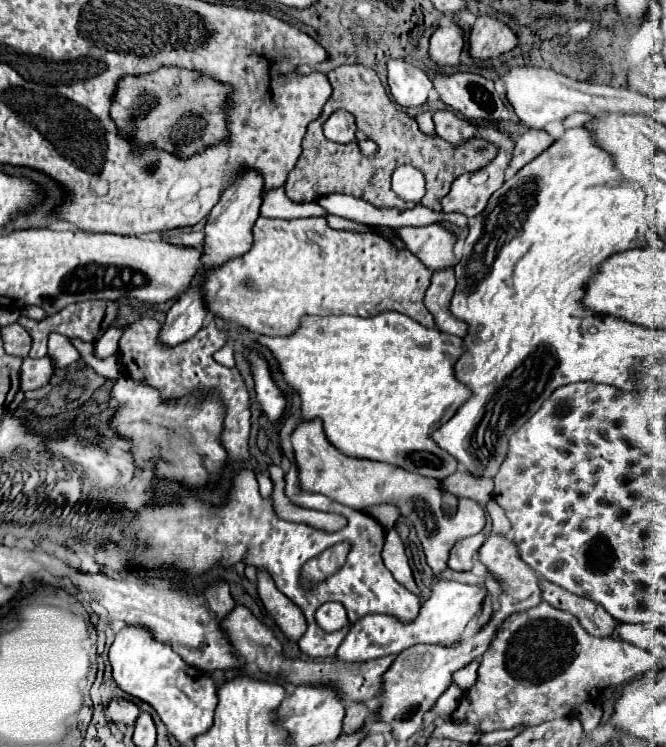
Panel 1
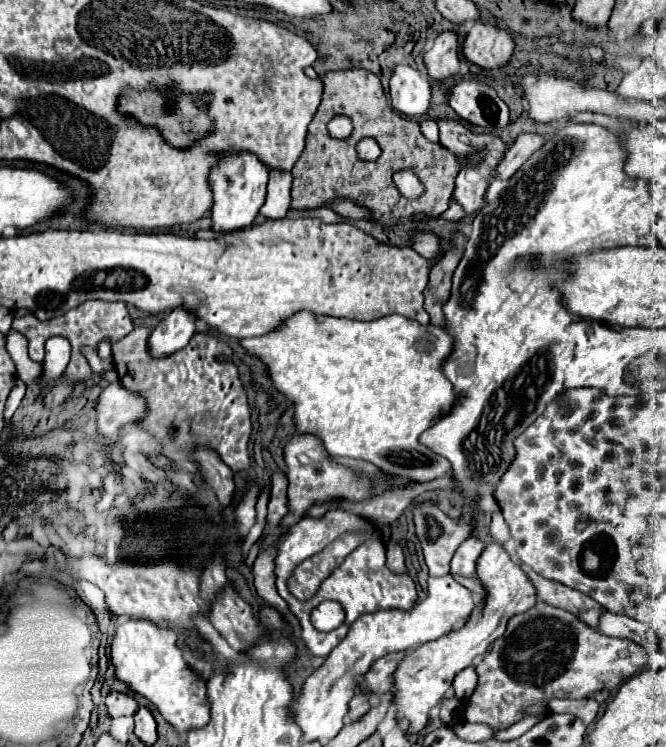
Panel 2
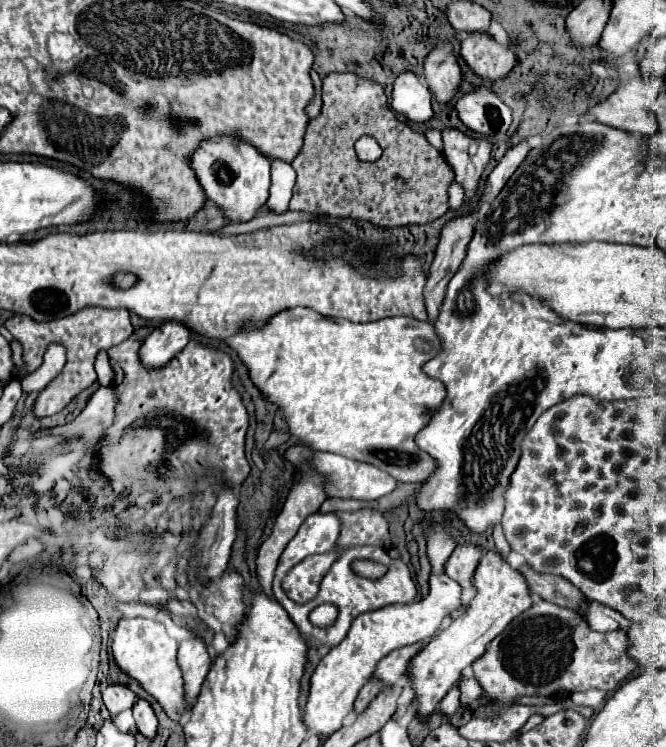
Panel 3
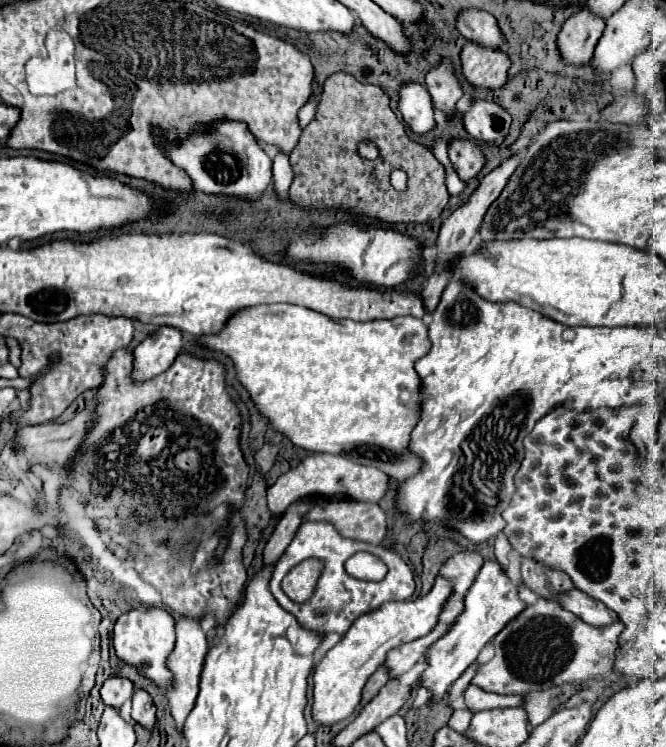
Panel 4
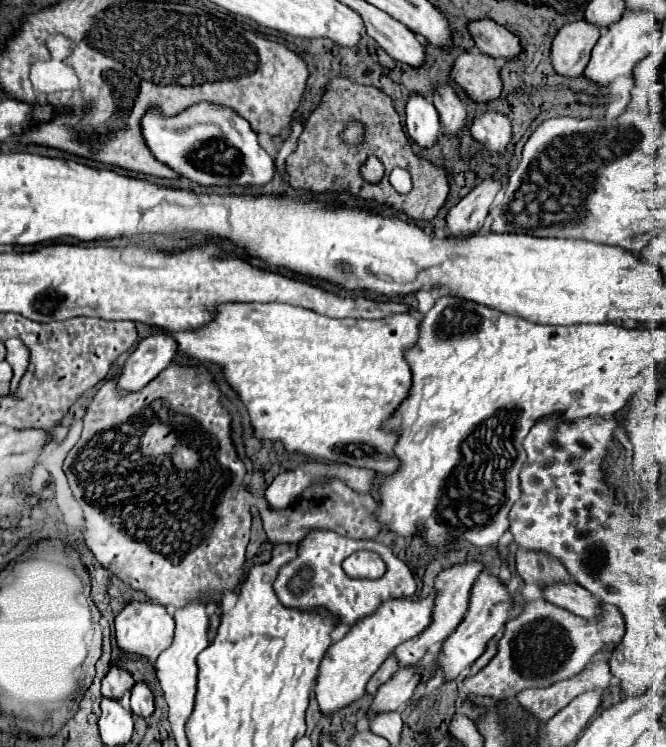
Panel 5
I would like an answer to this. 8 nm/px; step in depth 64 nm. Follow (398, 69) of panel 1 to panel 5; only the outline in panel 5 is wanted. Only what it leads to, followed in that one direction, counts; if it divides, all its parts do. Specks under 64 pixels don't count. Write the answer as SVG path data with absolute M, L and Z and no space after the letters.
M410 92L406 100L406 128L408 134L420 144L420 146L432 146L436 144L440 136L440 120L434 104L418 94Z

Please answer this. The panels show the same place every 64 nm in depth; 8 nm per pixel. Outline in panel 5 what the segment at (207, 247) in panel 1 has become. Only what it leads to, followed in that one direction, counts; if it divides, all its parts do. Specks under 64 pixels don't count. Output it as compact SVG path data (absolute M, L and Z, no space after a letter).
M196 104L174 118L150 110L142 118L142 136L160 162L200 186L264 186L274 176L274 160L258 144L250 124L230 108Z

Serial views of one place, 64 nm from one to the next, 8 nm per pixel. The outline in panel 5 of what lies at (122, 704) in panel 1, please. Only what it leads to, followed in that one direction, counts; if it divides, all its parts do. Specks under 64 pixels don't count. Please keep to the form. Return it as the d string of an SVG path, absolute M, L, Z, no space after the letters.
M112 664L110 672L102 680L102 696L110 700L120 700L124 692L128 692L134 684L136 684L134 678L126 670Z

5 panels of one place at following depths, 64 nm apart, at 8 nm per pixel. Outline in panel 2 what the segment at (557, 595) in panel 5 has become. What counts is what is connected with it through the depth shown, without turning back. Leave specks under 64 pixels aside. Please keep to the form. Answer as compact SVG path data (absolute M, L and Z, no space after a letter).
M604 612L604 616L600 618L600 626L598 630L606 636L614 636L614 638L628 638L634 640L636 644L642 644L648 636L648 626L636 620L630 620L626 616L618 616L612 612Z

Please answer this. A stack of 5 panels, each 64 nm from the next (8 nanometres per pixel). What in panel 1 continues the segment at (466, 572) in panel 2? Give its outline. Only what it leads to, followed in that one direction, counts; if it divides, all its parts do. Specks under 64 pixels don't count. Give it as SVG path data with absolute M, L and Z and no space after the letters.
M474 534L464 540L458 540L450 550L448 566L452 570L472 570L472 556L482 546L482 542L484 542L484 534Z

